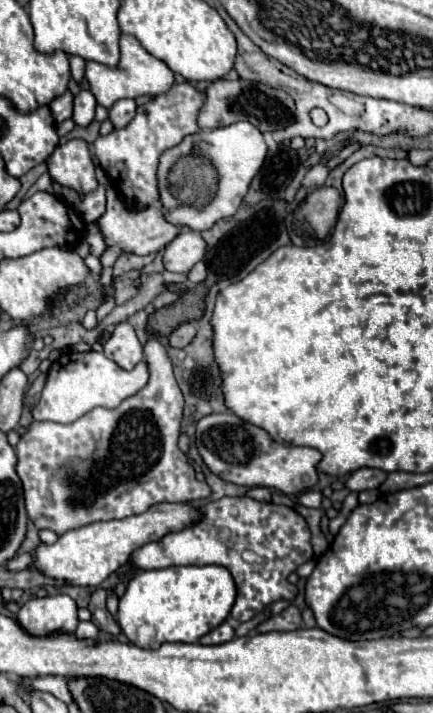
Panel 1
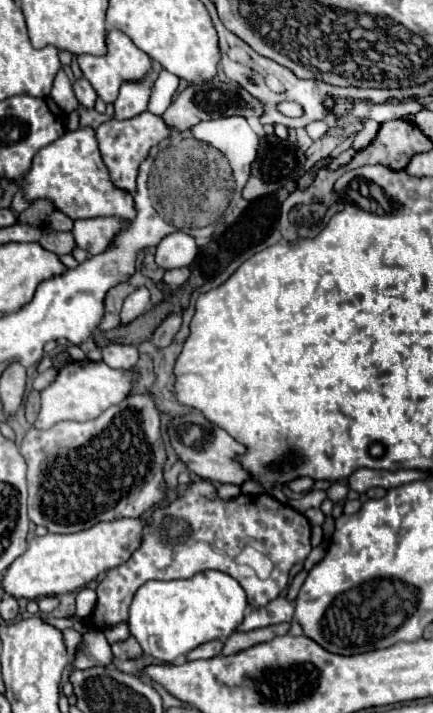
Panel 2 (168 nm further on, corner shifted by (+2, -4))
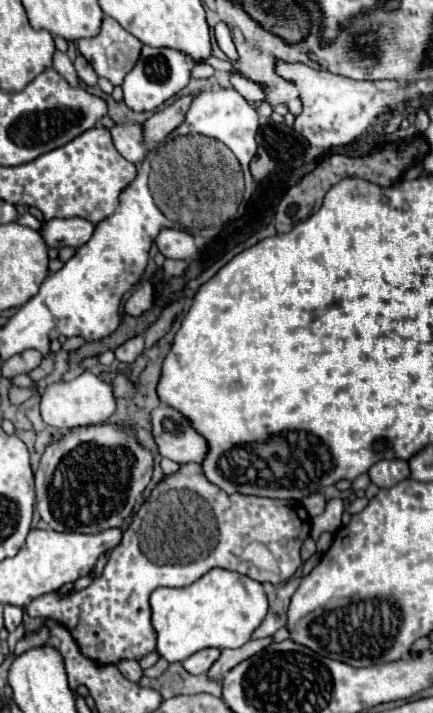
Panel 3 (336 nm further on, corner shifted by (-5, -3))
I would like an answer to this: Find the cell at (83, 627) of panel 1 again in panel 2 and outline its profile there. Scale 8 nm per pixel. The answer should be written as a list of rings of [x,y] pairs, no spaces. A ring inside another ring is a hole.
[[[89,630],[83,634],[83,642],[77,650],[73,668],[91,668],[91,666],[109,666],[113,662],[113,652],[103,632]]]

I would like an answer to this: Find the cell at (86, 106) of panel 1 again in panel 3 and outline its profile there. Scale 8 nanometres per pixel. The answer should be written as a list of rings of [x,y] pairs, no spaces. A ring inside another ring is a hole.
[[[82,55],[76,57],[74,67],[76,67],[76,73],[78,73],[80,81],[84,81],[88,87],[96,87],[96,83],[98,83],[98,75],[94,73],[94,69],[88,65],[88,61],[86,61]]]

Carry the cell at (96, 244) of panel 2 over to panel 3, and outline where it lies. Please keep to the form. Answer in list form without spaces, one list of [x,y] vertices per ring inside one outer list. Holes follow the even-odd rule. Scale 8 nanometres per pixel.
[[[74,217],[74,219],[50,219],[46,223],[46,227],[40,231],[44,241],[48,243],[48,247],[82,247],[86,241],[90,241],[90,237],[94,235],[96,225]]]

